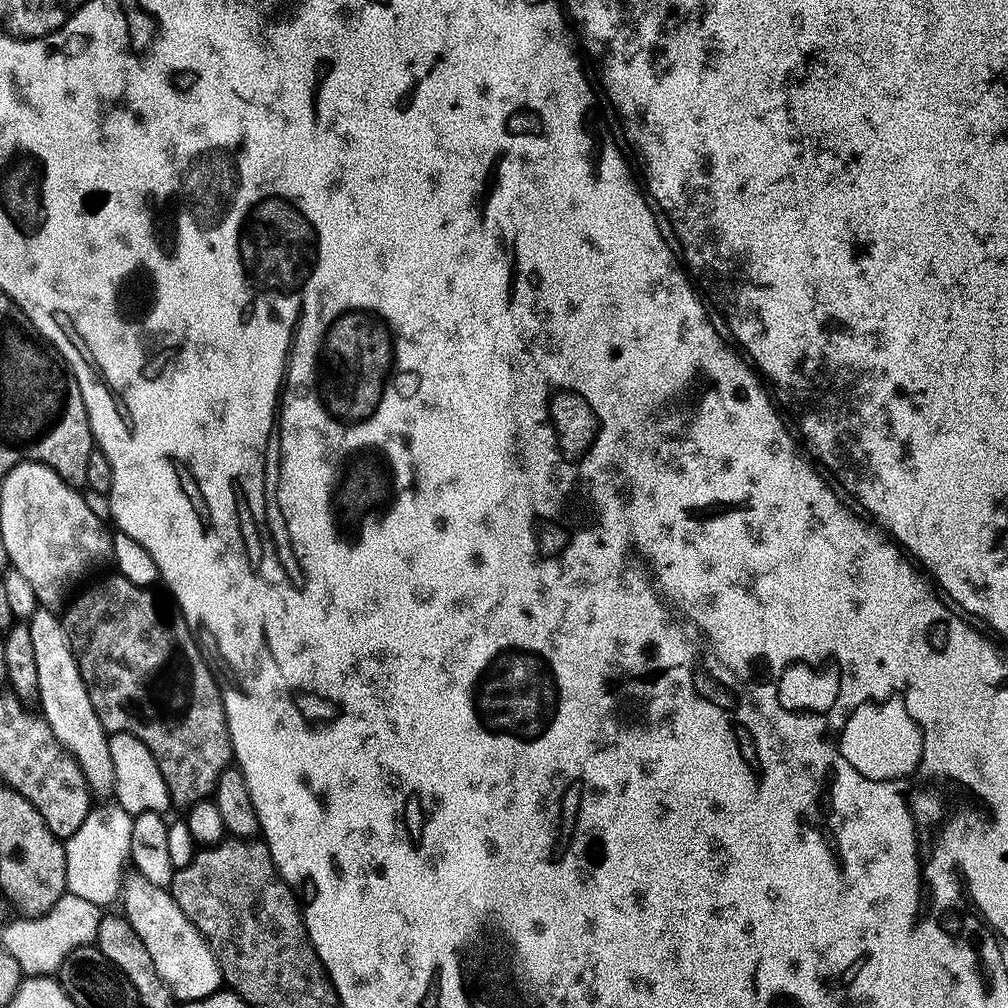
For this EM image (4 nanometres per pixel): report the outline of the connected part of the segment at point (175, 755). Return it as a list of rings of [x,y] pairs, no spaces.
[[[119,574],[78,592],[71,597],[72,605],[70,600],[63,609],[62,619],[80,677],[104,731],[134,734],[154,754],[154,762],[158,762],[158,770],[166,778],[168,799],[175,807],[177,804],[180,810],[186,810],[199,800],[209,799],[218,778],[233,763],[232,739],[221,685],[180,609],[172,602],[163,604],[151,587],[134,585]]]

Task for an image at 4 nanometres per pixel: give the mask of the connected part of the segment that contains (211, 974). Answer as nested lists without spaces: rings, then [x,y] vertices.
[[[132,870],[123,877],[122,914],[130,922],[134,934],[142,938],[142,946],[150,953],[158,978],[166,982],[177,1001],[201,1000],[210,994],[221,991],[220,967],[205,942],[202,933],[182,914],[178,902],[174,902],[171,891],[146,882],[142,874]]]

